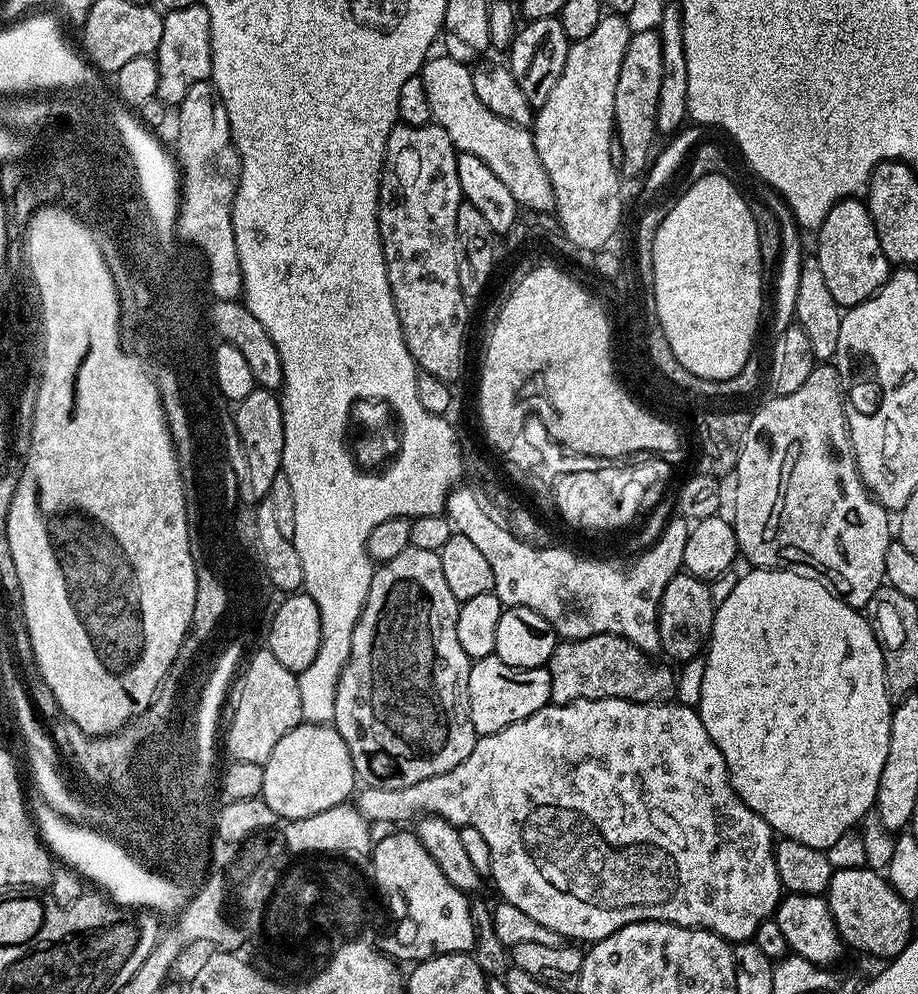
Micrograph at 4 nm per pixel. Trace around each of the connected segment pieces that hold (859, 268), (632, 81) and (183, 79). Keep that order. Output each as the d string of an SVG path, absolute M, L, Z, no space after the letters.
M863 199L839 200L830 214L826 214L815 236L814 258L822 270L822 278L826 278L830 294L834 294L834 302L841 309L869 300L888 281L890 265L886 254L882 254L882 242L878 242L872 216Z
M633 31L628 38L622 70L618 70L618 87L614 90L614 140L618 145L618 168L625 177L636 176L649 167L654 156L652 143L658 139L656 115L662 90L664 63L659 31Z
M193 2L185 8L173 8L163 13L162 42L154 59L158 70L155 98L164 106L179 106L186 98L186 90L194 82L208 80L212 74L212 23L203 3Z

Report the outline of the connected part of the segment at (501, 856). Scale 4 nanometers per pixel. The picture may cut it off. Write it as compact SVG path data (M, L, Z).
M576 700L572 704L549 703L548 707L538 710L534 714L530 714L530 718L526 718L522 722L514 722L494 734L479 737L474 746L474 750L470 750L470 754L466 758L462 758L462 762L458 762L458 766L454 766L454 770L446 770L446 774L438 774L434 778L425 778L422 782L414 782L414 786L395 788L394 790L364 786L361 787L355 795L356 794L357 796L354 797L355 806L369 822L376 823L377 820L380 824L392 824L388 826L396 826L399 825L396 824L399 820L410 819L409 821L411 821L413 819L412 812L416 812L415 815L417 817L441 816L443 820L455 824L459 829L473 828L474 830L478 830L478 834L482 834L482 839L486 841L486 845L489 846L490 866L492 867L490 880L491 883L492 880L496 883L497 890L504 895L501 896L503 903L518 906L518 910L522 910L522 914L530 914L530 918L534 918L534 922L542 922L542 926L546 926L546 930L554 930L558 934L562 934L565 941L568 942L580 942L576 940L595 942L606 938L610 934L614 934L622 926L626 926L627 924L643 924L645 920L663 920L666 924L677 924L683 928L704 928L707 932L713 932L715 936L720 936L723 940L729 942L748 942L755 937L761 922L769 919L769 917L775 913L776 907L780 904L782 899L782 889L780 879L778 878L778 866L774 866L774 833L772 827L770 827L757 812L750 810L750 806L746 806L742 802L740 795L732 789L726 762L722 758L718 746L710 738L710 734L706 734L706 726L702 722L699 711L697 711L696 708L688 708L679 702L639 704L638 702L630 702L629 700Z

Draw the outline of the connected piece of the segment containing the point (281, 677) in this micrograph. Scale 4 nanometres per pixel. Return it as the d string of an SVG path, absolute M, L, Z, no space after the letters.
M260 646L252 657L247 657L238 676L238 686L239 682L240 693L232 708L232 721L228 724L228 733L223 733L222 740L228 743L232 760L264 765L270 754L274 754L274 746L278 746L286 733L294 731L304 720L302 698L298 694L298 676L282 666L282 662L274 658L267 646Z

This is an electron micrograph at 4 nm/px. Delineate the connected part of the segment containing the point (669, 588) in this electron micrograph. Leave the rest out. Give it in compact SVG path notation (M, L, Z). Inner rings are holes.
M683 570L670 578L670 582L666 582L666 590L662 590L656 615L660 652L668 655L669 661L677 662L693 660L695 656L701 655L705 651L708 637L712 635L717 607L718 602L712 596L709 581L700 580Z

